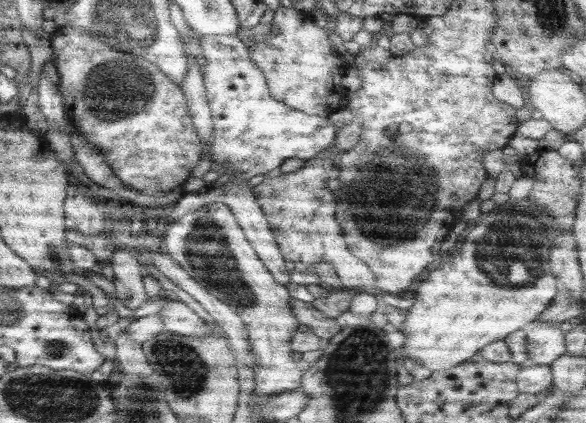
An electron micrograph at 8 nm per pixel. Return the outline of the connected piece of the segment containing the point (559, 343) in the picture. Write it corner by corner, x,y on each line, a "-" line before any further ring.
540,322
527,334
527,362
534,362
534,365
552,364
566,353
565,345
565,334
560,324

